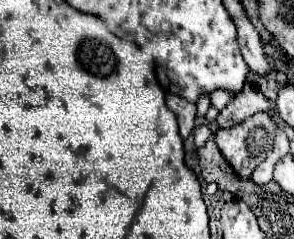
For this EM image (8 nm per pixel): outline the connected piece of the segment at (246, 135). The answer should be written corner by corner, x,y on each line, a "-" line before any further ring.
259,111
239,125
219,129
217,147
239,177
251,177
255,167
273,151
275,123
271,113

